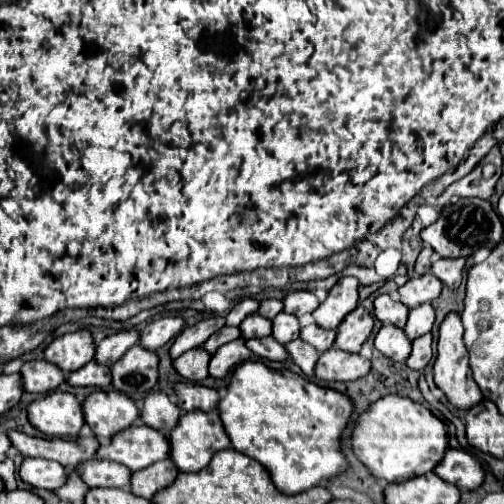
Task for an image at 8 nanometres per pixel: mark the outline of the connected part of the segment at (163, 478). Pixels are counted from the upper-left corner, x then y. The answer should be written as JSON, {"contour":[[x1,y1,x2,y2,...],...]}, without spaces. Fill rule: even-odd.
{"contour":[[171,460,155,462,153,466,133,472,131,476,131,492,139,494,143,498,153,498,159,490,169,488,179,476,177,466,173,466]]}

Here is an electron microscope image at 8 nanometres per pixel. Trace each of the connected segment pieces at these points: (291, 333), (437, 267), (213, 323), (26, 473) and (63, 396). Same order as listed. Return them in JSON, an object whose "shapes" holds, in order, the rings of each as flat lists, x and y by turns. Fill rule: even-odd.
{"shapes":[[[281,312,281,314,277,314,275,318,273,318,273,332,271,332,271,336,279,342,279,344,285,344,285,342,291,342,291,340,295,340,297,336,299,336,299,322,297,322,297,318,295,316,291,316,291,314,285,314,285,312]],[[437,258,431,264,431,272,449,288,459,288,461,284,461,272,465,266,465,258,457,258,457,260,449,260,449,258]],[[213,316,213,318,207,318,207,320,201,320,197,322,195,326,189,326,185,330,181,330,181,334,175,338,173,346,171,346,171,358,179,358,181,354,185,354,187,350,193,350,197,346,203,346,205,340,215,334,219,328,225,326,225,318,219,318,219,316]],[[25,458,21,464,21,478,35,488,57,490,67,482,67,468,53,460]],[[57,390,29,406,29,422,45,436,75,438,85,424,85,416,75,394]]]}

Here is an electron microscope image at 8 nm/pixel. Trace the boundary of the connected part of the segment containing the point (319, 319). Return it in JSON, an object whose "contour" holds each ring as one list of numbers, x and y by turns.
{"contour":[[341,276,337,284,329,290,325,302,319,304,319,308,313,312,315,322,321,328,337,328,339,322,357,308,357,278,353,276]]}

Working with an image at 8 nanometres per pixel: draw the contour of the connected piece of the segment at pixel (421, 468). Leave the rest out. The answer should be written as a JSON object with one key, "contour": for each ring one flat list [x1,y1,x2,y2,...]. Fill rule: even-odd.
{"contour":[[391,394,373,402,371,408,359,416,353,430,353,450,375,478,389,484,407,482,409,478,417,478,437,468,441,454,449,450,447,424,423,404]]}

